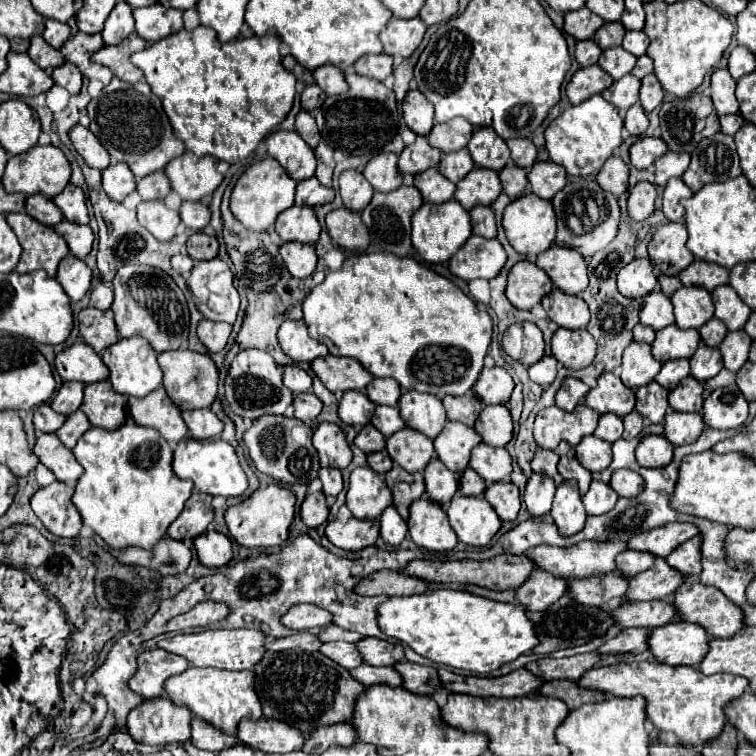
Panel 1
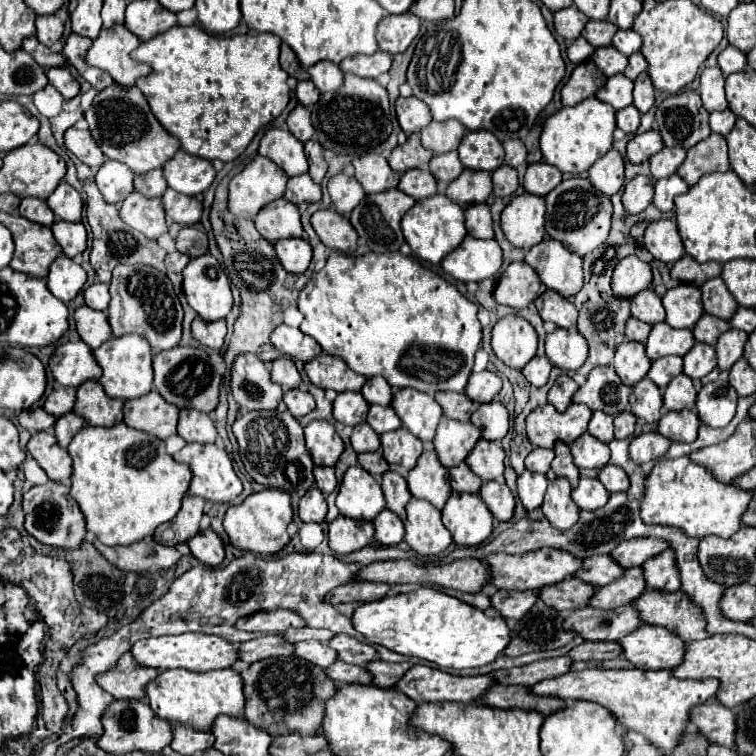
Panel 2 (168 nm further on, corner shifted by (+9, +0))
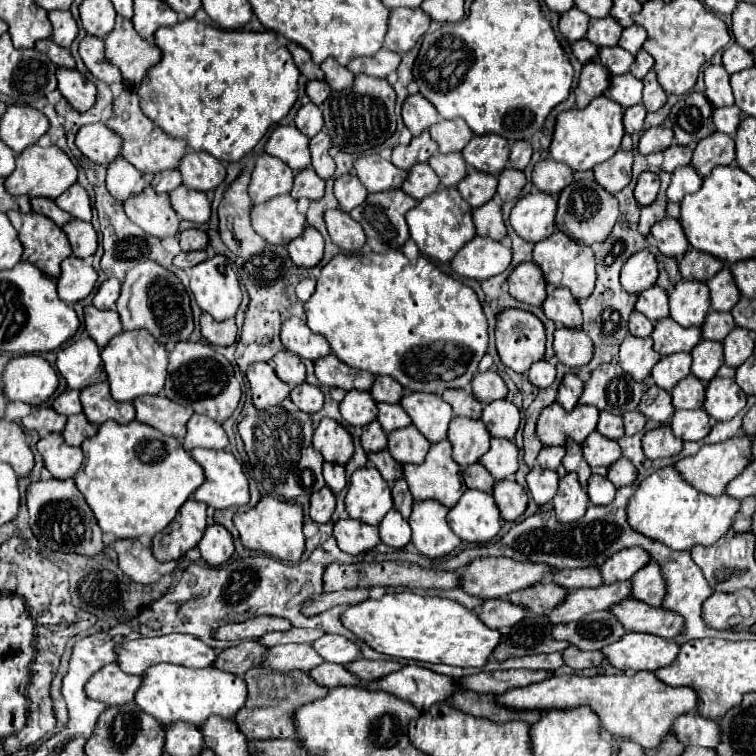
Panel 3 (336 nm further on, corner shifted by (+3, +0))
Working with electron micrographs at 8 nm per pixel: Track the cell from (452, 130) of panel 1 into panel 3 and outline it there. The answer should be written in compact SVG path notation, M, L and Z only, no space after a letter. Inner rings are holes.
M454 118L454 120L440 120L436 126L432 126L430 136L438 144L440 152L448 154L448 152L462 152L462 148L470 142L474 132L462 118Z

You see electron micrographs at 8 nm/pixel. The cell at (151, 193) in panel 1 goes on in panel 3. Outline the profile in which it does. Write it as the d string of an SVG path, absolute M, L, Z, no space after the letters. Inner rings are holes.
M164 170L164 172L154 174L154 180L152 180L150 186L156 192L172 192L180 184L182 184L182 178L180 178L180 172L178 170Z

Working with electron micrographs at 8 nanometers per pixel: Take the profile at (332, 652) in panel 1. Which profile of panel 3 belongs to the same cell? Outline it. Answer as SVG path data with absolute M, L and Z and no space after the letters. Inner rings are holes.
M284 644L270 648L268 656L264 658L264 666L280 672L288 670L312 670L320 666L324 658L316 654L312 644Z

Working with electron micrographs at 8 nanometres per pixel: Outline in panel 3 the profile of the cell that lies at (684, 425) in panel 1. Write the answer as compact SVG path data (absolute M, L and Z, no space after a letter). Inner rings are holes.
M676 410L670 428L680 440L702 440L710 430L710 416L704 410Z

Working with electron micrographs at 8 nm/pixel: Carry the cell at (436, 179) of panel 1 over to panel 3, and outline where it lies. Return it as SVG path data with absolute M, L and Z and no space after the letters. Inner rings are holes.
M416 164L408 172L408 178L402 184L402 190L412 198L422 200L424 196L432 194L438 188L438 184L440 184L440 180L438 180L436 172L430 168L430 164Z

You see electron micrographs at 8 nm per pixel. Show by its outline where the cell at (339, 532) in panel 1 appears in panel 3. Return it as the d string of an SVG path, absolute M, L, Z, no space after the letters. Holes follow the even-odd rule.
M340 518L334 524L334 538L338 540L338 548L352 556L368 552L380 542L378 526L370 526L354 518Z

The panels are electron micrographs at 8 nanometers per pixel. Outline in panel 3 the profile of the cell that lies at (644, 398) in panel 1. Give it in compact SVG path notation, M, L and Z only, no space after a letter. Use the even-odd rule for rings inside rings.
M650 384L648 390L644 392L642 400L640 400L640 406L638 410L650 418L650 420L656 420L660 424L668 424L668 420L672 418L674 414L674 406L672 406L672 398L670 398L670 392L662 390L660 386L656 384Z

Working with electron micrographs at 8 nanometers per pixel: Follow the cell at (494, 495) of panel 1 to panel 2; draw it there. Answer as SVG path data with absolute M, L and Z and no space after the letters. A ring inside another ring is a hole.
M496 480L486 482L480 488L480 496L482 496L482 500L486 502L486 506L490 508L490 512L494 514L496 520L506 522L506 520L512 518L516 502L514 502L510 488L504 482L496 482Z

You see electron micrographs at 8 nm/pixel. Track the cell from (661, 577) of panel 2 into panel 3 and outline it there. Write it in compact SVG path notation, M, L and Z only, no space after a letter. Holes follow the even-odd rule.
M648 562L632 578L632 596L648 602L650 606L660 606L666 596L666 580L658 562Z

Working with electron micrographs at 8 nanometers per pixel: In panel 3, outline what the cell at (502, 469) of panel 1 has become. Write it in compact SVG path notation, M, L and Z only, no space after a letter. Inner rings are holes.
M492 438L492 446L480 458L480 464L494 476L494 480L510 478L518 470L518 448L512 440Z

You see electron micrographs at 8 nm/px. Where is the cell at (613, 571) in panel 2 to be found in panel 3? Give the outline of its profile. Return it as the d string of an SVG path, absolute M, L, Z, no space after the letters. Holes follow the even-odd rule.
M588 566L588 568L564 568L554 574L554 582L568 588L568 590L578 590L578 588L592 588L592 586L602 586L602 572L598 566Z

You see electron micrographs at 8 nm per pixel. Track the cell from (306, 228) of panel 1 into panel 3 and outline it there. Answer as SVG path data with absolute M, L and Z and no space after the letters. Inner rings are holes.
M276 196L252 208L254 230L272 244L288 244L306 228L306 216L296 210L292 196Z

